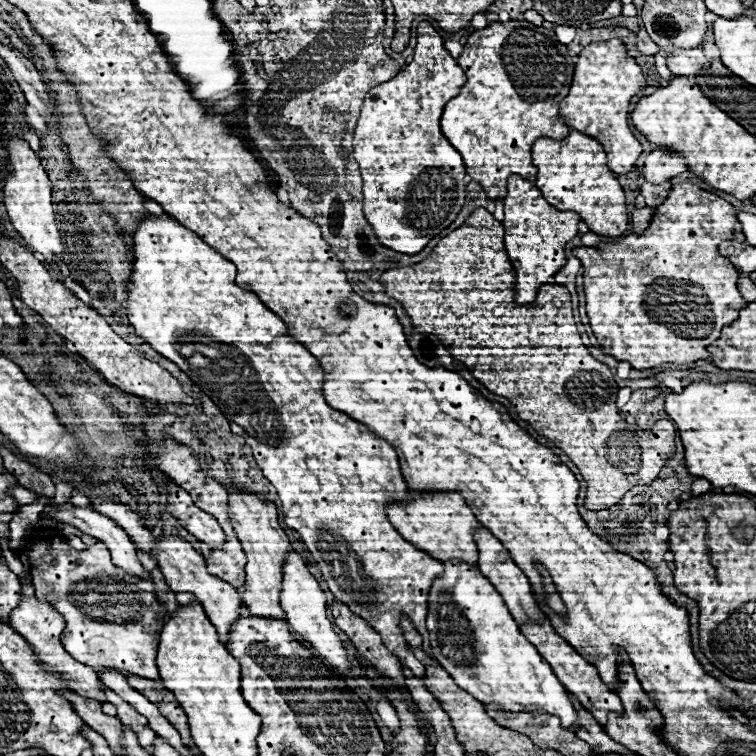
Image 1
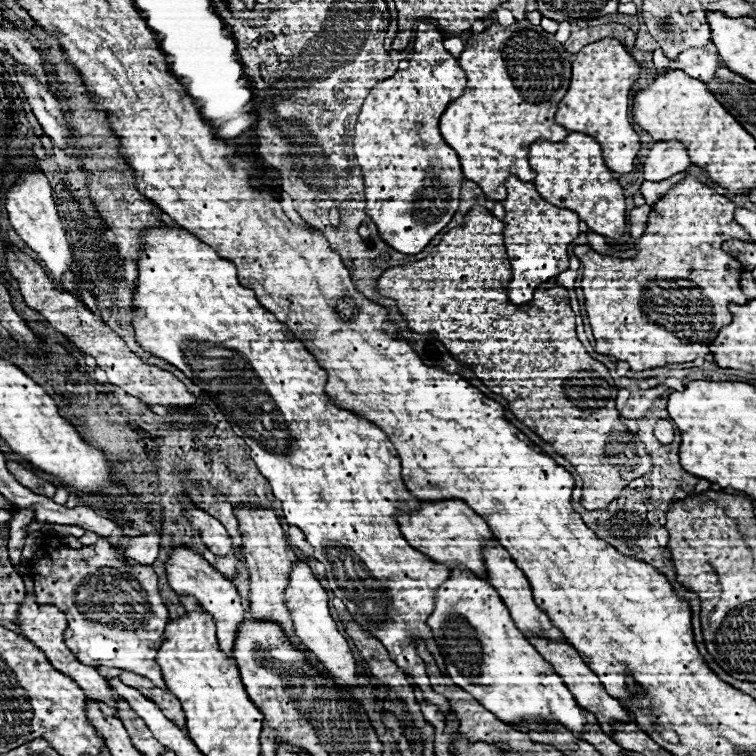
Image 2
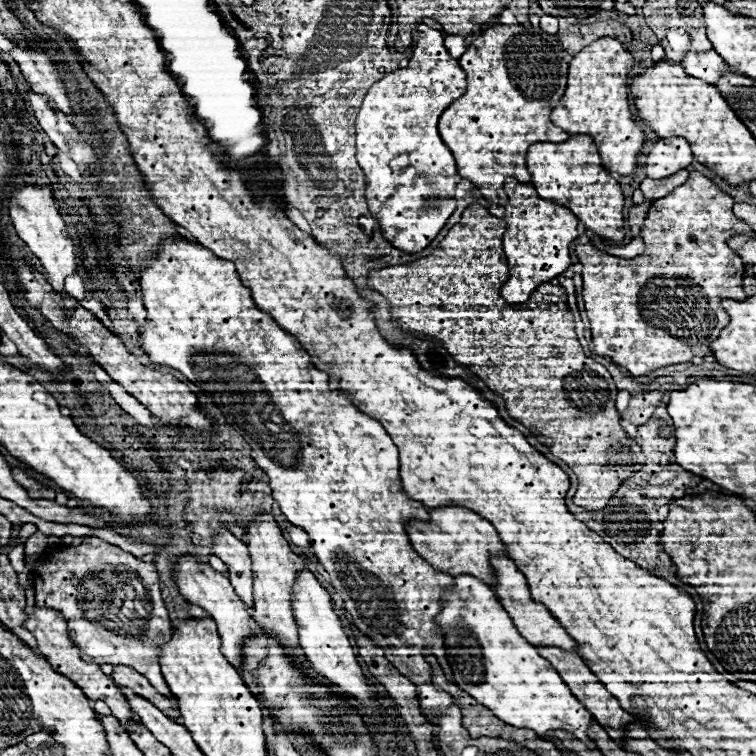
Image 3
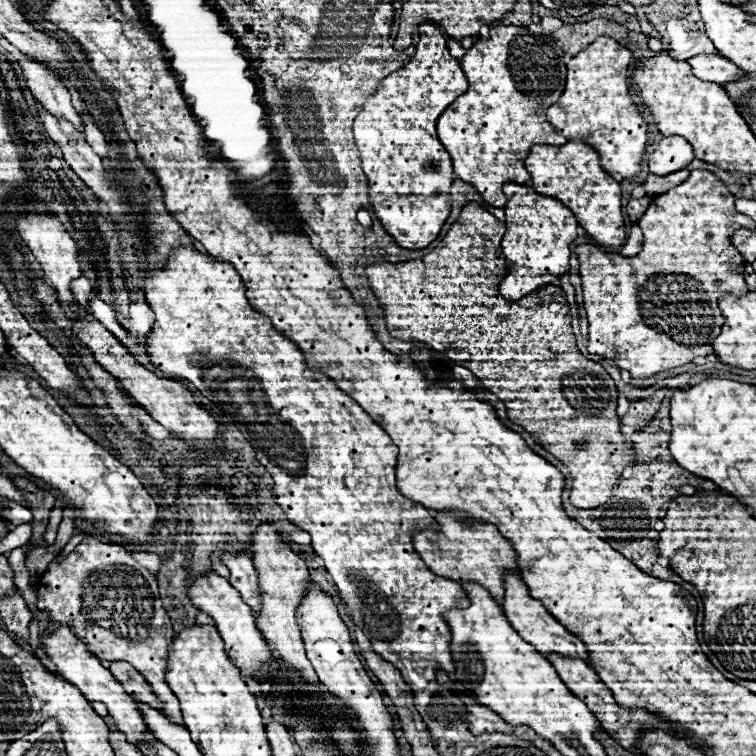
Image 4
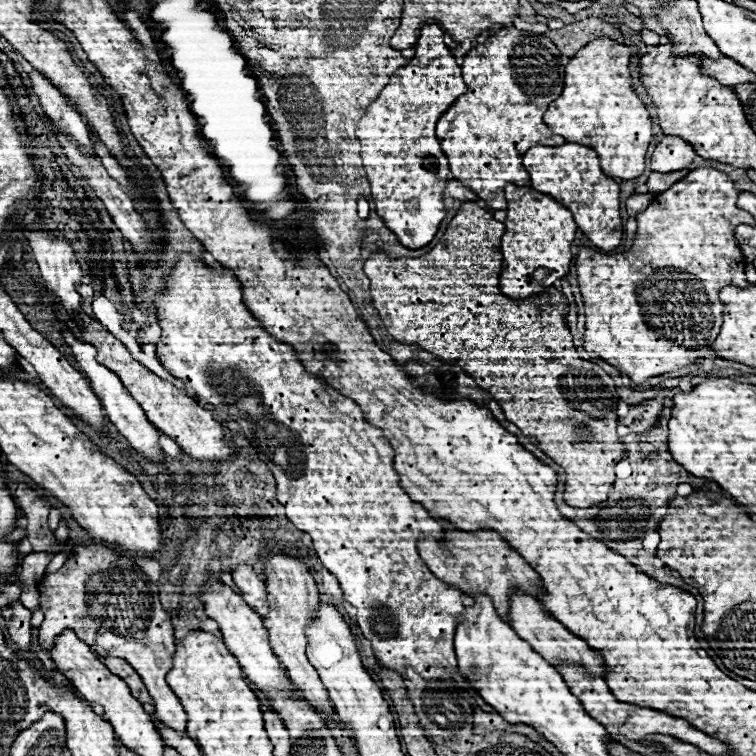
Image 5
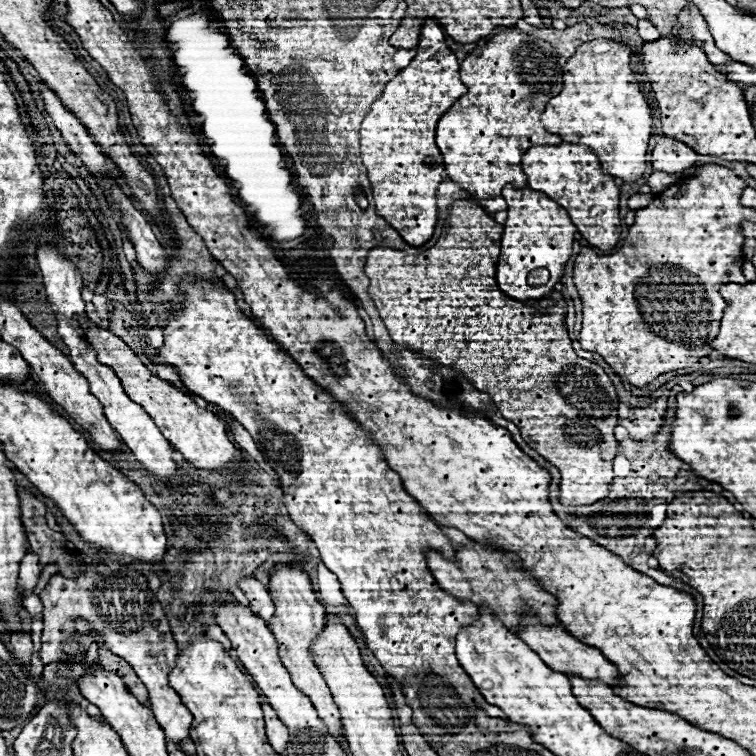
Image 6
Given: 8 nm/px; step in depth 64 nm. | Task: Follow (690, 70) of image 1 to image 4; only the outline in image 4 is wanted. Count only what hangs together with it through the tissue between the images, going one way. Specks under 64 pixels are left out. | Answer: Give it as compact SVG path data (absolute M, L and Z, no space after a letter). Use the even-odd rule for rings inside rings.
M692 56L690 64L692 64L692 72L700 80L708 80L708 82L716 82L716 84L734 82L738 78L748 76L744 70L736 68L736 64L732 64L730 60L724 60L724 56L720 56L720 58Z

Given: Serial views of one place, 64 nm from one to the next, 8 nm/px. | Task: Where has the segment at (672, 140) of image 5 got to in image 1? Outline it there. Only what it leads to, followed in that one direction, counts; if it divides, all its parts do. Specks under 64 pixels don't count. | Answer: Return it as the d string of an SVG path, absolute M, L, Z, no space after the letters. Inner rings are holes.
M656 148L646 156L646 164L642 168L644 178L652 184L662 184L670 178L676 178L678 174L686 172L688 166L684 162L684 156L678 152L668 152L666 148Z

